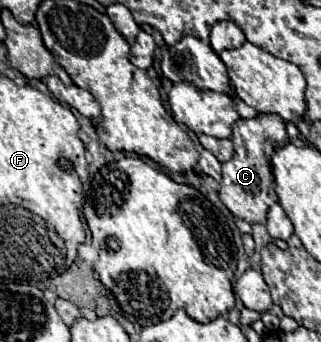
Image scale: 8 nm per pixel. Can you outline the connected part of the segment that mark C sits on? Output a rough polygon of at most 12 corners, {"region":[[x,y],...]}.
{"region":[[282,117],[232,125],[234,157],[220,199],[232,215],[264,223],[276,201],[270,155],[288,143]]}

